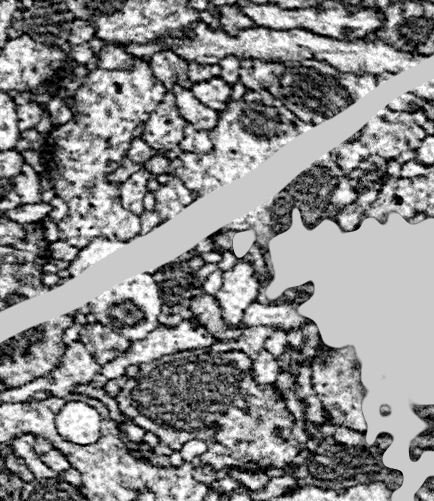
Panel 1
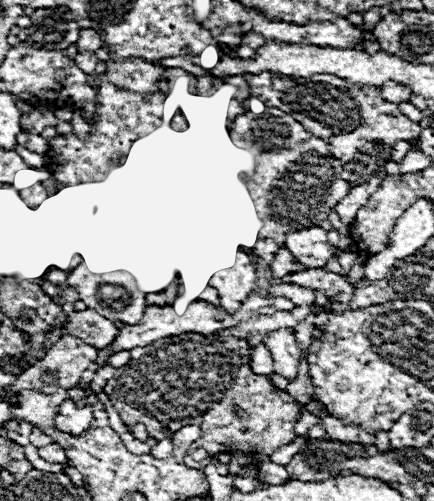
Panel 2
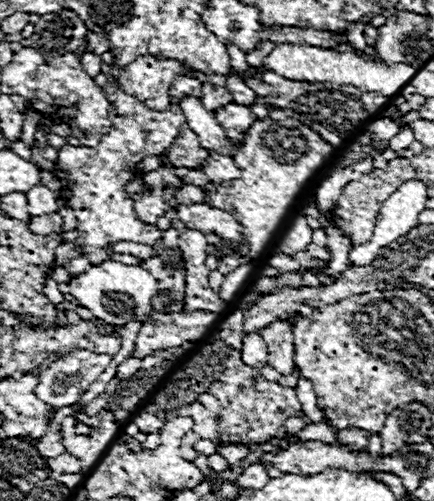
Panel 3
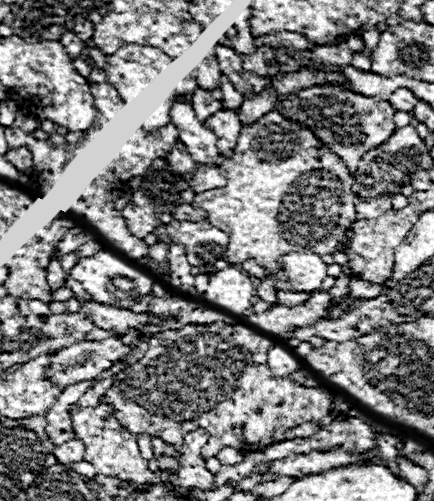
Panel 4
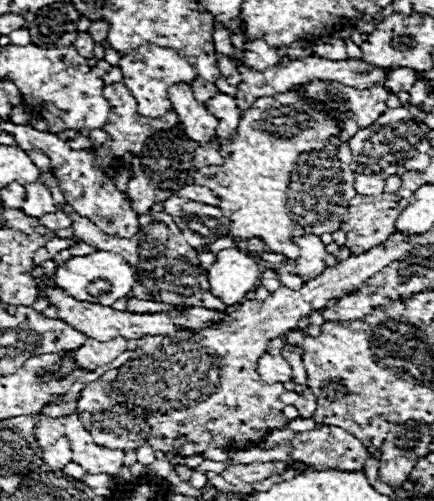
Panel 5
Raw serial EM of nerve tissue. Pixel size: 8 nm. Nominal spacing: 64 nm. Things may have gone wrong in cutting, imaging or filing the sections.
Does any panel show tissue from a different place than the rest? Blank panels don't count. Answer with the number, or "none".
none

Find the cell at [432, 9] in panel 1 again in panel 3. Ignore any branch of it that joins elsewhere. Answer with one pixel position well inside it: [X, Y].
[425, 43]

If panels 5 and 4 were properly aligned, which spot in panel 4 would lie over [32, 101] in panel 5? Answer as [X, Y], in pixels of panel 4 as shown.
[18, 96]

